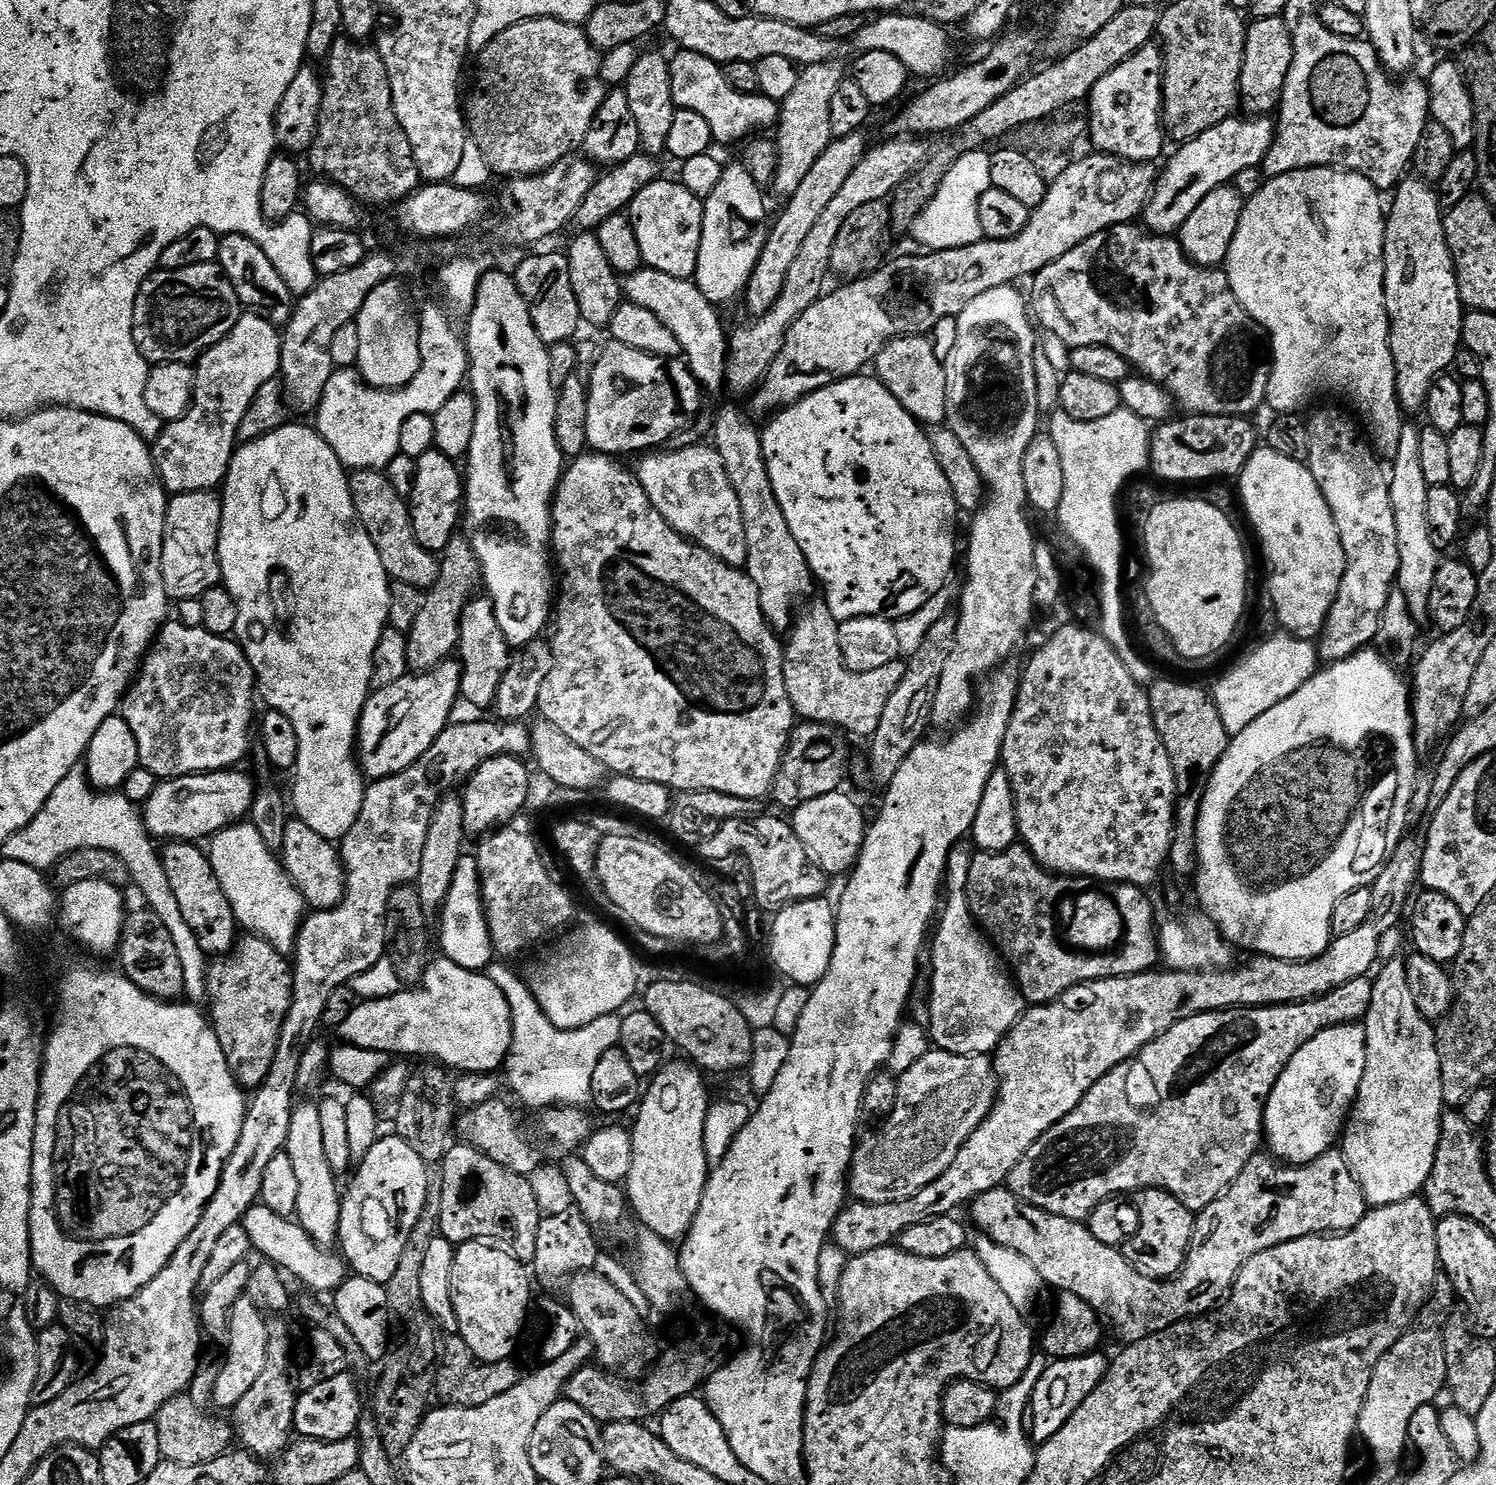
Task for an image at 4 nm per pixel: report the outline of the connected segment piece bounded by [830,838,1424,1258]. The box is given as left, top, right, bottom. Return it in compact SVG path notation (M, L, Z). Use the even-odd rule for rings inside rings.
M1405 838L1400 841L1392 853L1390 853L1388 861L1384 863L1380 873L1376 875L1376 881L1370 885L1372 890L1372 913L1370 918L1366 918L1366 922L1362 922L1362 926L1358 926L1358 930L1354 930L1352 936L1338 936L1329 944L1327 950L1315 960L1279 960L1273 956L1256 956L1253 959L1253 964L1246 968L1240 969L1238 972L1233 970L1209 970L1207 972L1174 972L1171 970L1153 970L1151 972L1143 972L1141 976L1119 976L1118 978L1106 978L1105 980L1091 980L1085 984L1074 986L1058 1000L1052 1001L1050 1004L1037 1004L1029 1007L1021 1016L1020 1021L1004 1035L1004 1041L996 1047L994 1055L991 1057L993 1068L996 1069L996 1082L998 1091L996 1094L996 1105L992 1108L992 1113L982 1122L982 1126L978 1126L978 1130L974 1134L970 1134L970 1138L962 1146L962 1150L958 1150L958 1158L954 1158L954 1162L950 1162L950 1170L946 1170L946 1174L942 1174L942 1178L938 1178L934 1182L930 1182L930 1186L926 1186L918 1194L914 1194L908 1200L902 1202L890 1202L889 1204L862 1204L859 1202L849 1203L838 1214L838 1218L834 1222L830 1233L831 1243L841 1249L848 1258L861 1256L870 1250L878 1250L879 1248L889 1247L893 1242L899 1241L900 1235L906 1230L910 1230L910 1226L921 1224L927 1220L933 1220L939 1216L951 1216L963 1206L971 1205L973 1200L976 1200L982 1194L986 1194L990 1190L1001 1187L1007 1181L1008 1176L1014 1170L1014 1166L1018 1166L1018 1162L1022 1162L1022 1158L1026 1154L1026 1150L1030 1150L1030 1146L1034 1146L1034 1142L1038 1142L1038 1138L1042 1138L1042 1134L1046 1134L1046 1130L1050 1130L1058 1122L1062 1122L1062 1118L1066 1118L1078 1106L1078 1102L1082 1102L1082 1098L1089 1090L1096 1085L1110 1070L1114 1070L1119 1064L1128 1064L1135 1057L1136 1053L1141 1048L1145 1048L1150 1042L1154 1042L1162 1034L1166 1034L1166 1030L1170 1030L1170 1026L1174 1026L1179 1020L1185 1020L1191 1016L1196 1016L1199 1012L1223 1012L1225 1008L1274 1008L1278 1004L1302 1004L1306 1000L1317 1000L1319 996L1330 994L1334 990L1338 990L1338 986L1346 986L1346 982L1354 982L1354 978L1362 978L1368 976L1369 973L1377 967L1379 956L1379 943L1382 941L1382 934L1386 934L1386 930L1397 927L1401 922L1400 919L1405 919L1406 909L1409 907L1410 901L1413 899L1414 891L1412 887L1417 887L1420 879L1420 867L1422 866L1422 858L1424 857L1424 849L1421 841L1418 839L1411 840Z

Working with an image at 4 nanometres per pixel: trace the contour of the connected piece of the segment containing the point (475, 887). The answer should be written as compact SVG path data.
M465 854L458 862L458 870L450 888L440 919L439 950L450 962L457 963L468 971L483 973L493 963L494 945L488 928L488 913L484 910L484 898L480 891L480 868L475 855Z

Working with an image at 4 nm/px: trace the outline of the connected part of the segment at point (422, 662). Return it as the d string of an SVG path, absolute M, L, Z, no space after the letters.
M453 538L448 544L448 548L442 553L440 560L440 579L424 598L424 605L418 613L417 621L408 633L408 666L413 673L431 672L439 666L443 660L449 659L459 649L462 629L460 629L460 619L464 616L464 607L468 604L468 599L479 589L482 584L480 574L480 563L476 561L476 555L471 544L464 538Z

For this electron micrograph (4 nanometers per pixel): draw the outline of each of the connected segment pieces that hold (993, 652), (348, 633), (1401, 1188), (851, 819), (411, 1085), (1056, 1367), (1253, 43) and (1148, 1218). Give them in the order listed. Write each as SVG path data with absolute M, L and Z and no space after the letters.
M1009 286L1006 288L986 290L986 294L978 294L978 298L974 298L974 302L970 302L970 306L966 306L966 310L962 310L962 314L956 317L956 321L958 322L958 338L954 342L954 350L950 350L950 354L943 357L944 369L946 370L947 427L952 429L952 433L956 435L958 442L962 442L962 446L966 446L966 454L970 454L970 458L974 462L978 474L982 477L986 485L986 499L983 501L979 511L973 515L977 516L972 520L972 533L968 536L969 580L968 585L964 588L964 593L961 596L959 593L958 596L958 615L960 617L960 621L958 622L958 638L954 642L954 650L950 654L950 659L946 661L946 670L942 670L942 682L938 682L938 694L934 698L934 706L932 707L931 723L935 727L937 724L940 728L948 728L947 730L955 729L957 726L965 723L966 717L973 711L974 701L978 696L978 680L976 684L976 676L984 678L997 671L1003 665L1000 664L1003 660L1010 659L1019 650L1020 643L1028 636L1028 627L1032 624L1032 612L1035 613L1038 608L1035 604L1035 586L1037 585L1038 573L1035 569L1034 562L1035 546L1038 540L1036 536L1032 537L1032 528L1028 525L1027 518L1024 517L1024 508L1027 509L1029 507L1029 502L1026 498L1026 481L1022 478L1022 461L1026 458L1026 446L1030 446L1030 442L1037 436L1039 428L1036 427L1039 426L1040 419L1042 419L1042 413L1038 408L1038 390L1035 389L1034 372L1038 332L1034 327L1033 321L1030 319L1030 308L1026 303L1025 293L1023 296L1018 289L1019 287Z
M293 422L285 423L284 427L274 430L270 434L266 434L261 440L255 440L253 444L240 444L236 451L232 453L232 466L228 470L228 477L222 485L222 522L220 523L220 574L222 577L223 587L226 588L234 598L234 602L238 608L238 620L235 628L235 639L238 641L241 648L244 650L244 657L250 662L252 667L252 675L254 677L255 687L264 695L264 700L268 703L267 707L273 712L281 712L285 720L290 722L290 726L294 730L294 734L298 738L298 754L296 755L296 767L292 780L292 796L290 792L290 804L294 809L295 819L306 822L306 826L310 826L310 830L314 830L314 834L322 834L322 838L333 842L343 841L344 835L349 832L354 826L354 822L358 818L358 814L362 810L362 802L364 801L364 793L366 791L366 777L358 763L358 733L360 731L360 715L366 706L368 697L373 691L372 686L372 667L374 666L374 650L378 650L378 642L382 638L384 629L389 627L388 615L390 614L392 587L390 577L386 566L382 566L382 558L378 554L378 550L374 546L374 542L370 538L370 534L366 534L366 530L360 525L360 519L356 517L356 507L354 506L354 498L352 491L348 485L350 476L346 471L344 463L338 458L338 454L334 454L334 450L330 450L330 446L323 440L316 431L315 427L304 424L292 424Z
M1397 958L1387 961L1383 967L1372 980L1370 1010L1362 1021L1368 1047L1366 1070L1342 1133L1344 1157L1372 1208L1389 1207L1423 1193L1438 1150L1440 1119L1446 1111L1444 1079L1436 1049L1437 1029L1421 1014L1414 1002L1414 994L1410 994L1410 982L1406 978L1407 963Z
M841 790L822 794L822 798L814 798L802 806L798 806L790 816L792 829L807 848L808 855L819 864L825 874L851 873L856 866L856 859L859 858L860 852L864 848L866 835L864 812L847 796L846 792Z
M424 1062L420 1069L413 1071L404 1088L400 1109L396 1112L395 1135L414 1146L418 1154L429 1162L443 1161L454 1140L454 1129L458 1119L458 1108L453 1103L453 1077L449 1069L436 1062Z
M1095 1352L1070 1359L1055 1359L1045 1367L1029 1404L1029 1435L1033 1443L1048 1441L1066 1424L1075 1410L1078 1410L1082 1402L1101 1384L1108 1373L1109 1363L1109 1359L1105 1358L1102 1352Z
M1284 16L1252 20L1246 34L1246 50L1242 58L1240 79L1240 104L1249 117L1268 116L1280 106L1282 90L1286 86L1286 74L1290 74L1290 62L1294 58L1292 31Z
M1148 1188L1135 1197L1140 1228L1130 1241L1126 1255L1137 1270L1153 1280L1167 1281L1183 1269L1188 1259L1188 1247L1196 1229L1196 1216L1182 1202L1160 1188Z

